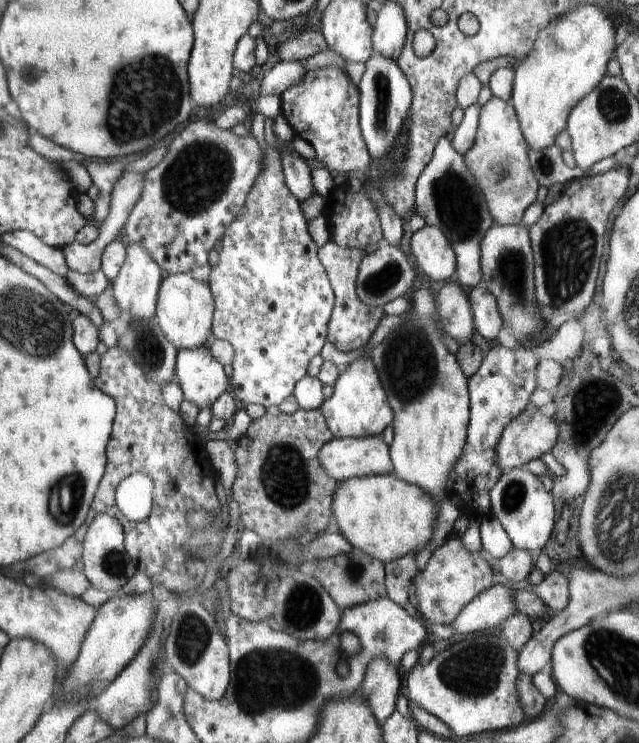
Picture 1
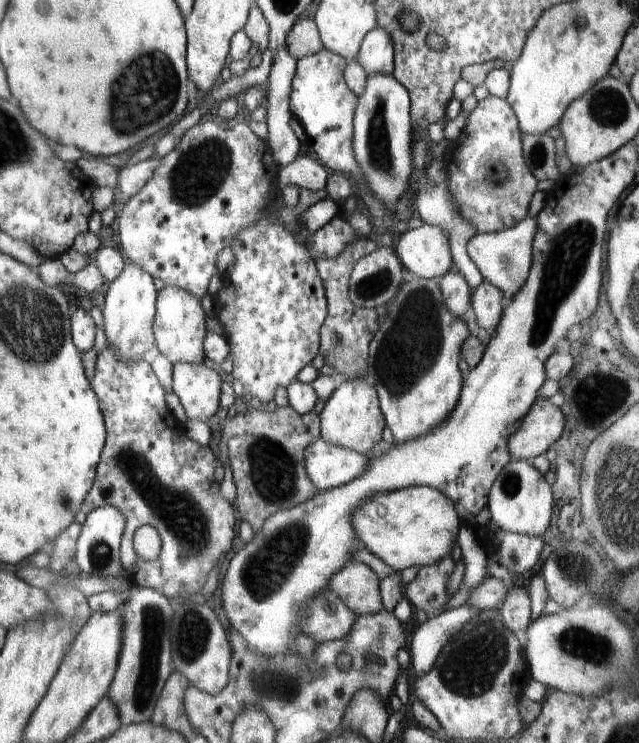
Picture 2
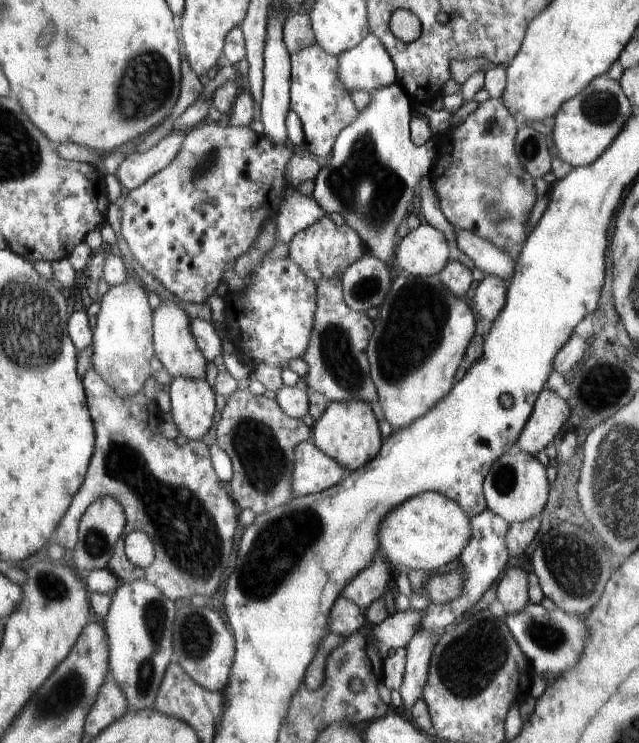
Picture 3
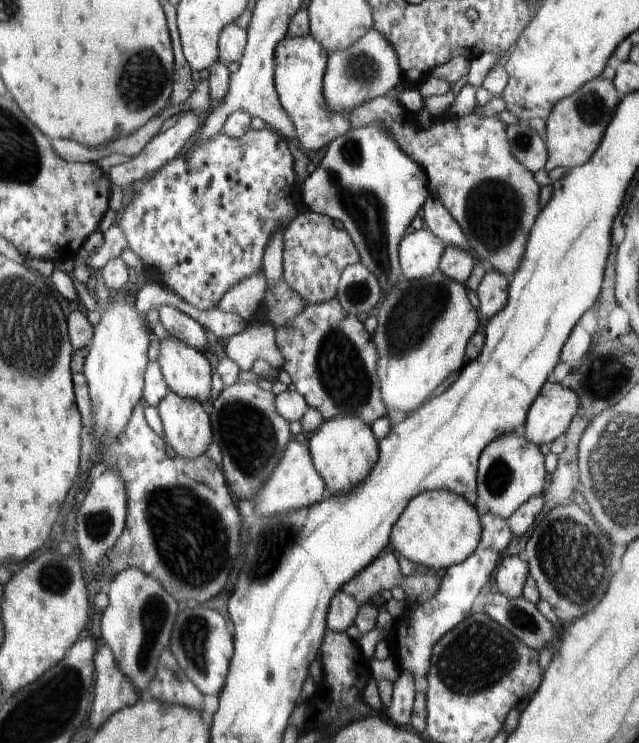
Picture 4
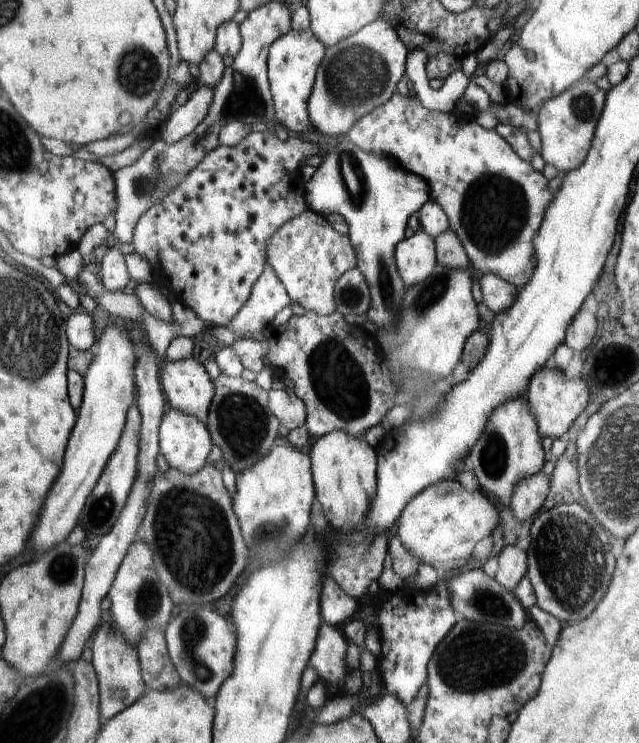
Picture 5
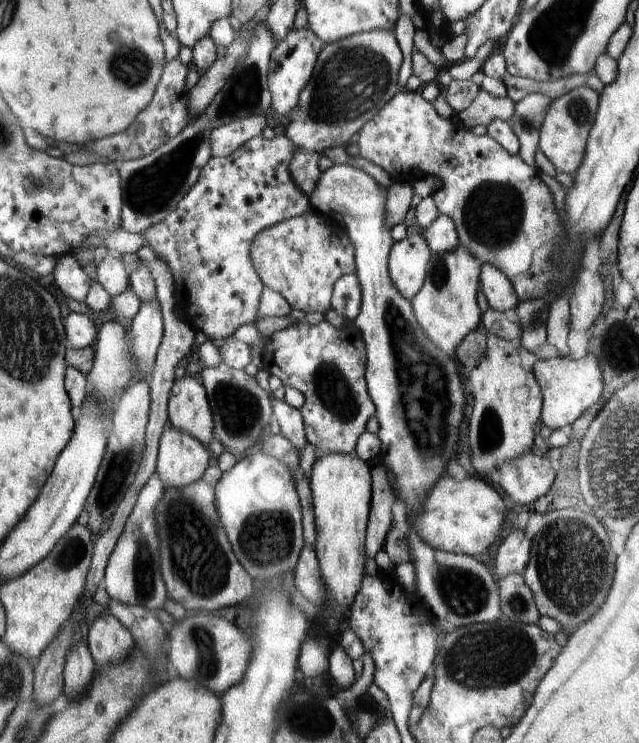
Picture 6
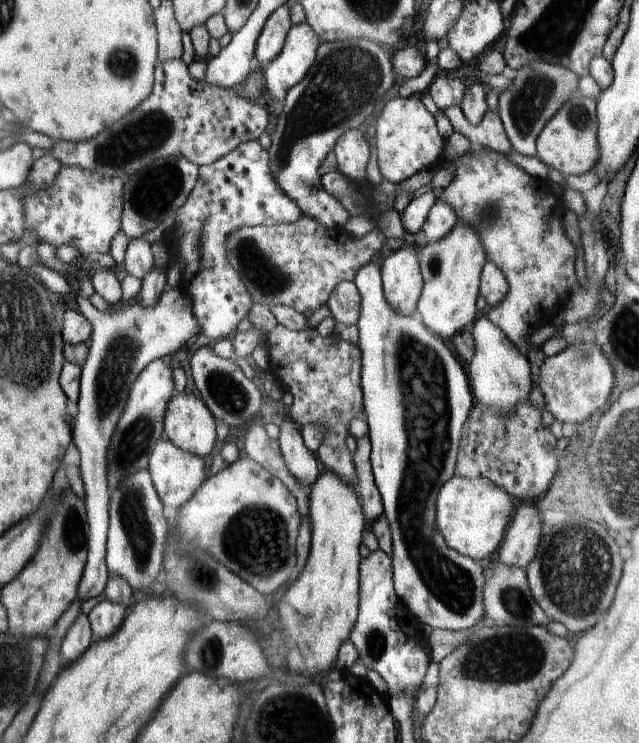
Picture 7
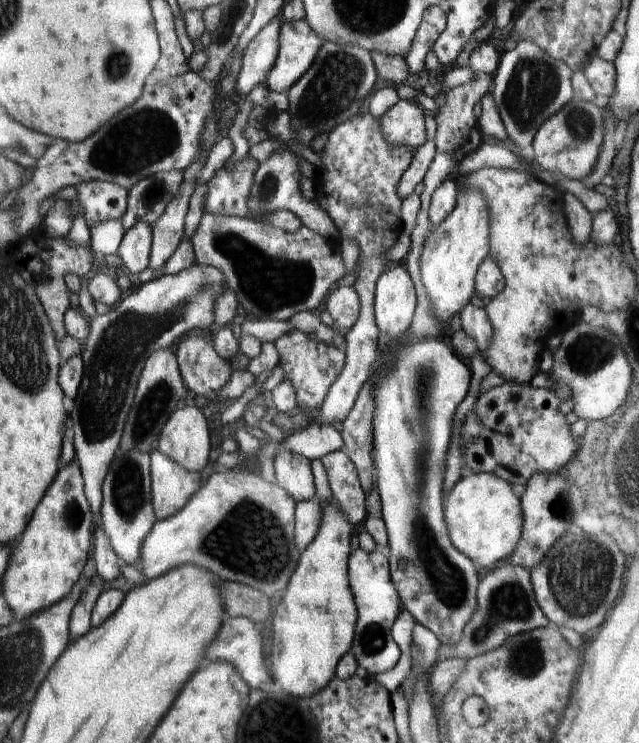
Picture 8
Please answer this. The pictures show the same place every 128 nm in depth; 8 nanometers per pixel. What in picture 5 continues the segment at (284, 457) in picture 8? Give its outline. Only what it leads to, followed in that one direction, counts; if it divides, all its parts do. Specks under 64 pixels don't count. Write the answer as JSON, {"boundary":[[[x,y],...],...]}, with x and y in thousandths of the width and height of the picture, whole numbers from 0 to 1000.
{"boundary":[[[446,522],[424,524],[419,530],[423,552],[435,563],[438,571],[444,571],[455,580],[469,576],[477,569],[480,552],[463,529]]]}

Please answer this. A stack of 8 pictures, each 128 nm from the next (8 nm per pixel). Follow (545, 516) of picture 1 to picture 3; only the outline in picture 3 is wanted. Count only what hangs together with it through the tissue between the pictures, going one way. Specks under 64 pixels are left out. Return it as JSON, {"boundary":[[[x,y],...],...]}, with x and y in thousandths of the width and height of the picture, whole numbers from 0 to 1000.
{"boundary":[[[811,598],[798,600],[767,630],[757,643],[754,662],[761,672],[764,686],[789,699],[797,707],[804,703],[820,703],[848,692],[848,684],[858,676],[862,651],[854,643],[853,627],[848,627],[839,612],[817,608]]]}

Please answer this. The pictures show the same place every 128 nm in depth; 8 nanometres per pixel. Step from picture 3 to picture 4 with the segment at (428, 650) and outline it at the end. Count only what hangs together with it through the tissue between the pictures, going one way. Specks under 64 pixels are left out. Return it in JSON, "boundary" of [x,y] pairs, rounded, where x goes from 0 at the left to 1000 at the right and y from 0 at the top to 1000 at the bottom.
{"boundary":[[[629,903],[617,918],[613,948],[607,950],[607,969],[612,973],[621,978],[642,978],[651,934],[649,911],[642,903]]]}

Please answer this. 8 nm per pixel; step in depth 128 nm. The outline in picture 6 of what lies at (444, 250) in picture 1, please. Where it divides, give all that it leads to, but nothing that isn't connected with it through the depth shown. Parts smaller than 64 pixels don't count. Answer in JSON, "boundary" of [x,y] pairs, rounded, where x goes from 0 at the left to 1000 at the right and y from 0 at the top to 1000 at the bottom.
{"boundary":[[[645,316],[613,330],[607,345],[607,366],[620,390],[643,405],[664,382],[674,339],[667,322]]]}

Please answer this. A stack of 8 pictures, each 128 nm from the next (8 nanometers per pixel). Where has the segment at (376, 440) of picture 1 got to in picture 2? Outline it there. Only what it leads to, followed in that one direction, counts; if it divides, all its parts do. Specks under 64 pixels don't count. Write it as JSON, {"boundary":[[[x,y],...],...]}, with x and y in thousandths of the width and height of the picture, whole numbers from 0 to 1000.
{"boundary":[[[504,591],[482,598],[476,606],[479,638],[496,661],[520,659],[567,641],[581,616]]]}

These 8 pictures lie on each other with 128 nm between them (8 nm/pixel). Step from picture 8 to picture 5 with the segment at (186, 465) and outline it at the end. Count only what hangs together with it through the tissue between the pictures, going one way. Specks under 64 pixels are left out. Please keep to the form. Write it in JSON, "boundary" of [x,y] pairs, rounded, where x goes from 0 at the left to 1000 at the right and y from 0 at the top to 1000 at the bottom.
{"boundary":[[[300,479],[291,485],[261,486],[250,498],[250,514],[266,548],[322,571],[335,521],[310,483]]]}

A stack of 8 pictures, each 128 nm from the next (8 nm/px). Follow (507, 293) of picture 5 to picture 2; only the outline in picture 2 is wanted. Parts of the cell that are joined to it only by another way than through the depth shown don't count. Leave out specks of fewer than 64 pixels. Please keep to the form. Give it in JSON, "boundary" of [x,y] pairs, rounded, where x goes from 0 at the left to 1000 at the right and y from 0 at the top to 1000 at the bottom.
{"boundary":[[[761,377],[737,392],[739,417],[742,417],[742,425],[745,425],[751,441],[757,441],[767,448],[776,445],[786,431],[786,423],[789,423],[786,405],[786,393]]]}

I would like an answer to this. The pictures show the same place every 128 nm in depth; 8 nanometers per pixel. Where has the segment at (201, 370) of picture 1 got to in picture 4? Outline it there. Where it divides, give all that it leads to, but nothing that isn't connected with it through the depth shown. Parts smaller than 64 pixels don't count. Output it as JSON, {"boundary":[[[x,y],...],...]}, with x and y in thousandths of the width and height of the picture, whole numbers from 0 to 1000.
{"boundary":[[[263,525],[260,534],[246,549],[257,573],[257,592],[272,603],[277,615],[304,618],[322,610],[333,595],[332,576],[327,557],[321,555],[311,540],[282,534],[275,528]]]}

